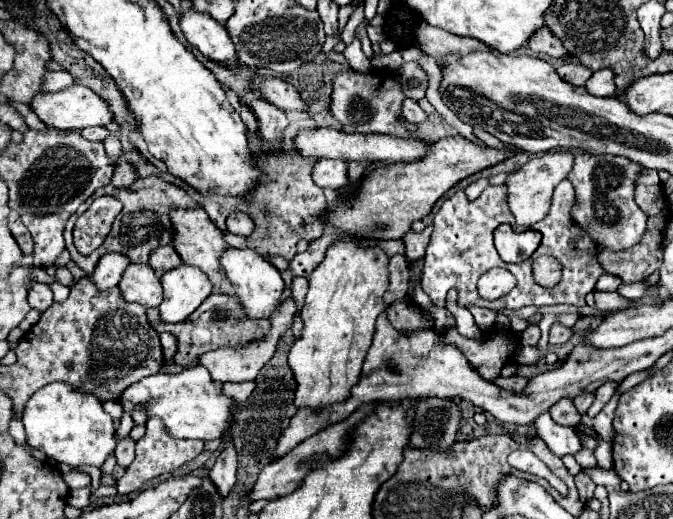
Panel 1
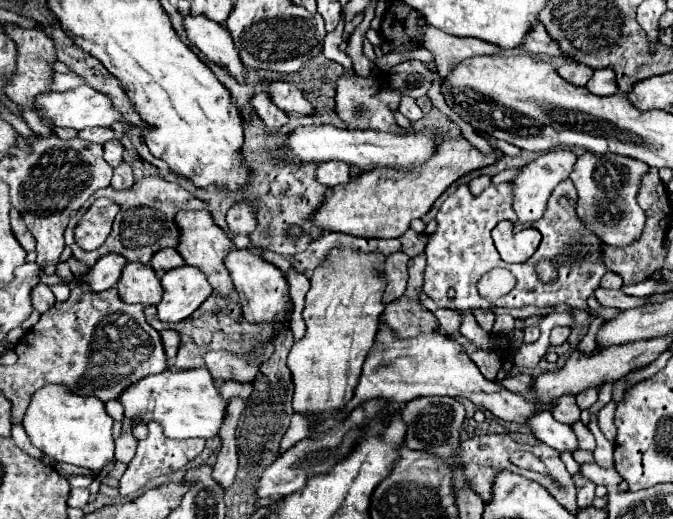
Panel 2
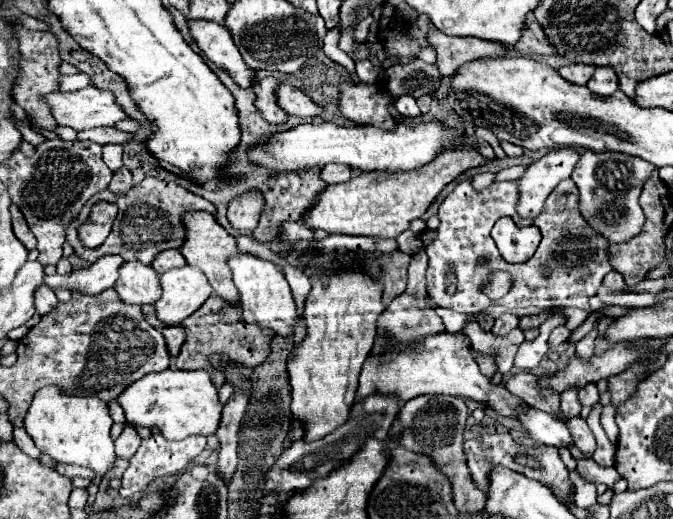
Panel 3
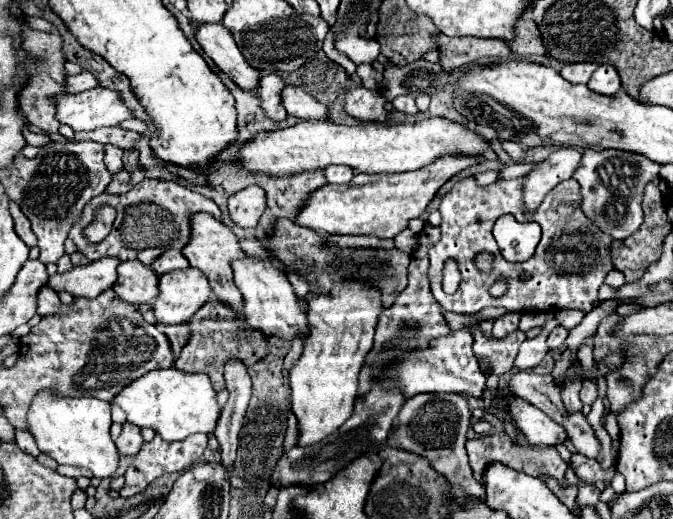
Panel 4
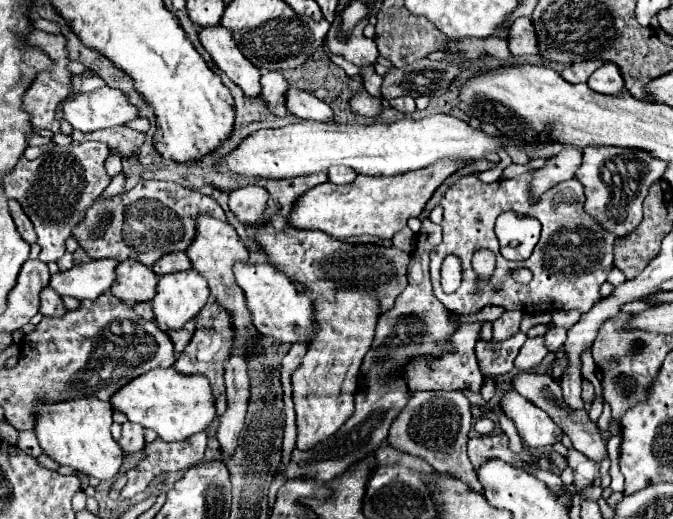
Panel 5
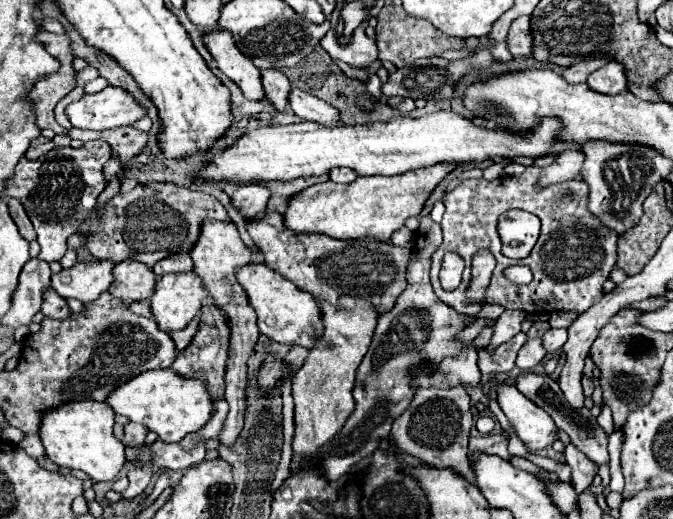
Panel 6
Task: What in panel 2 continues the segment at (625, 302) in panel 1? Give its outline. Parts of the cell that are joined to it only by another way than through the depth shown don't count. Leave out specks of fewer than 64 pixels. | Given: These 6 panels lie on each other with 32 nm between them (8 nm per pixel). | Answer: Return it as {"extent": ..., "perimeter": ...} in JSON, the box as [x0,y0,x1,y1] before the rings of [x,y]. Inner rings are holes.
{"extent":[594,288,647,310],"perimeter":[[[599,288],[594,295],[601,301],[602,307],[614,307],[621,310],[640,307],[647,303],[647,297],[627,296],[621,290]]]}

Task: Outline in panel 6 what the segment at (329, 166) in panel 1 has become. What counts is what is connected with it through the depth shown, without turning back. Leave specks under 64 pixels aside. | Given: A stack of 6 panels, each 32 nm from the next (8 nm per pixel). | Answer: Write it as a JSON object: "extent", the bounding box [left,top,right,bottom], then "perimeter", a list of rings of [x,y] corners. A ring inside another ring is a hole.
{"extent":[330,168,358,184],"perimeter":[[[332,168],[332,172],[330,172],[330,180],[338,182],[338,184],[348,184],[348,182],[354,182],[356,178],[358,178],[358,174],[352,172],[350,168]]]}

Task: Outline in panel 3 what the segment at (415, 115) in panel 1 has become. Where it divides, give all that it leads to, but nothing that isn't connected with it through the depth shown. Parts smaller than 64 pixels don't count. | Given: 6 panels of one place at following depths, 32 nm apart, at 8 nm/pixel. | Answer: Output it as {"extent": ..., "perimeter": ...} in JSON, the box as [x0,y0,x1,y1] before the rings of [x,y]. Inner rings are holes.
{"extent":[394,96,422,116],"perimeter":[[[400,96],[400,98],[396,98],[394,106],[396,106],[396,110],[402,116],[420,116],[422,114],[420,108],[416,106],[416,100],[412,96]]]}

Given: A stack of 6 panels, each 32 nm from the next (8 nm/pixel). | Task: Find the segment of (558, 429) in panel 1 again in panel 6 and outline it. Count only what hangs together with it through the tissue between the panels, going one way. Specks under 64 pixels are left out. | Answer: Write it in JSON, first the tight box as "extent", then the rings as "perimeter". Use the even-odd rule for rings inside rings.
{"extent":[496,382,558,452],"perimeter":[[[498,382],[496,400],[510,420],[514,434],[524,442],[530,452],[538,452],[558,438],[558,428],[548,412],[532,404],[532,400],[528,400],[514,382]]]}

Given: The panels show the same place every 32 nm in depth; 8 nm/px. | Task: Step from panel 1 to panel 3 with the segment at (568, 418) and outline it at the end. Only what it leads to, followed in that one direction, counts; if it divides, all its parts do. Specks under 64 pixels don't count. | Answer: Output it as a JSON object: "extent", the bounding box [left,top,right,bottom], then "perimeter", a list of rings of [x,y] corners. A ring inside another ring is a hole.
{"extent":[560,388,582,418],"perimeter":[[[570,388],[568,392],[562,392],[560,398],[562,398],[562,418],[572,418],[580,414],[582,404],[578,400],[578,388]]]}

